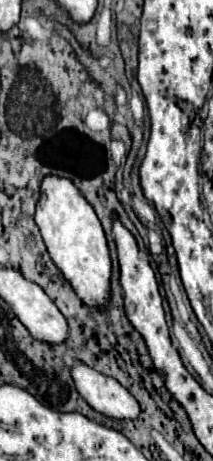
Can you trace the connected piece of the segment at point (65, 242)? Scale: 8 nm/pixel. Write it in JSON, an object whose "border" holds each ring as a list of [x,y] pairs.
{"border":[[[48,174],[40,186],[34,220],[42,232],[48,254],[52,256],[64,278],[72,284],[76,294],[90,306],[104,306],[108,302],[112,270],[110,252],[102,224],[90,202],[86,202],[82,192],[78,190],[78,186],[74,186],[70,178],[58,178],[56,174]]]}

